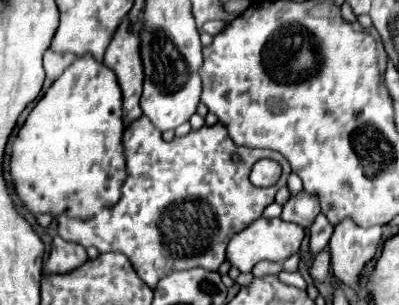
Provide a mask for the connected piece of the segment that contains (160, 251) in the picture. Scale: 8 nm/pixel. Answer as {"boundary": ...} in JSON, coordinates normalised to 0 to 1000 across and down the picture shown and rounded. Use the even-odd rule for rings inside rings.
{"boundary":[[[371,384],[341,390],[326,416],[316,416],[306,443],[306,482],[316,515],[316,561],[321,561],[321,600],[326,620],[306,620],[301,659],[271,685],[261,705],[201,725],[201,718],[170,718],[145,711],[145,770],[165,790],[201,797],[211,810],[241,810],[251,830],[266,823],[296,823],[311,830],[346,908],[386,948],[401,908],[431,882],[481,882],[481,875],[516,875],[531,889],[546,889],[546,875],[566,849],[566,803],[576,777],[612,744],[622,744],[632,725],[642,725],[657,692],[687,659],[687,639],[702,613],[717,607],[727,574],[727,534],[692,495],[672,489],[632,489],[632,482],[602,482],[581,469],[566,416],[556,403],[541,403],[531,416],[511,410],[496,430],[476,430],[466,449],[436,449],[431,462],[411,462],[406,436],[391,430],[381,397]],[[596,502],[596,528],[581,528],[581,508]],[[647,521],[687,521],[707,541],[707,580],[682,613],[642,613],[627,600],[622,574],[632,541]]]}

